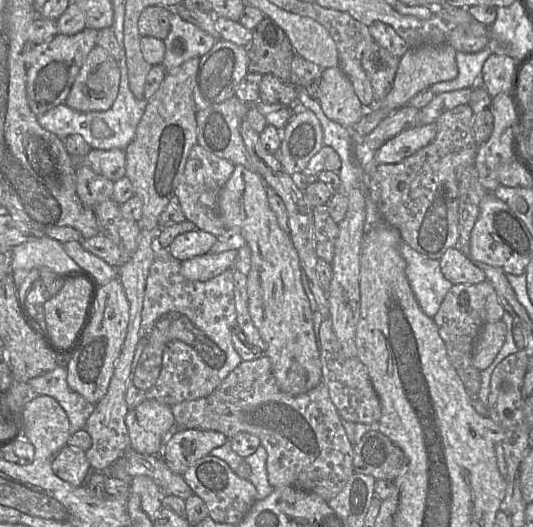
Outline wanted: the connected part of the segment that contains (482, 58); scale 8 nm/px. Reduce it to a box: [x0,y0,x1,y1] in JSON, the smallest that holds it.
[429,47,491,95]

